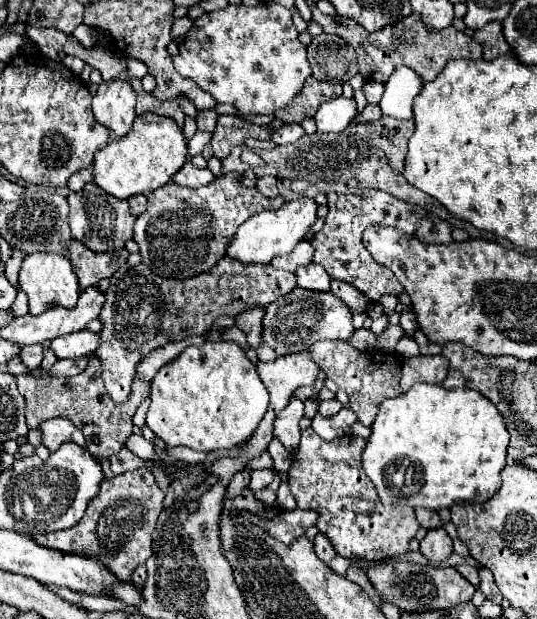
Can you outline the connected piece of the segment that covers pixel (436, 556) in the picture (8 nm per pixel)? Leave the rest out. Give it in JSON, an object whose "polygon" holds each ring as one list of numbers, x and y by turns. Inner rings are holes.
{"polygon":[[433,528,421,540,421,554,429,562,445,562,453,554,453,540,443,528]]}

